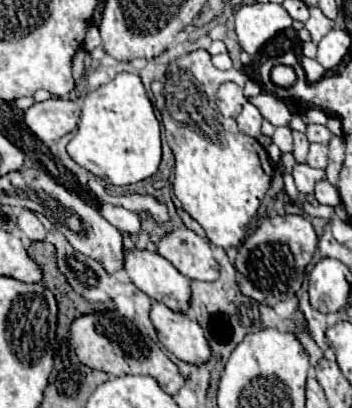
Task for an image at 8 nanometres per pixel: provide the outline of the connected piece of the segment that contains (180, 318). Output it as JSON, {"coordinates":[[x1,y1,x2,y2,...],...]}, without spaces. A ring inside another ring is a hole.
{"coordinates":[[163,303,151,307,151,321,159,341,181,361,203,365,211,357,211,347,205,341,201,325,189,315,175,313]]}

